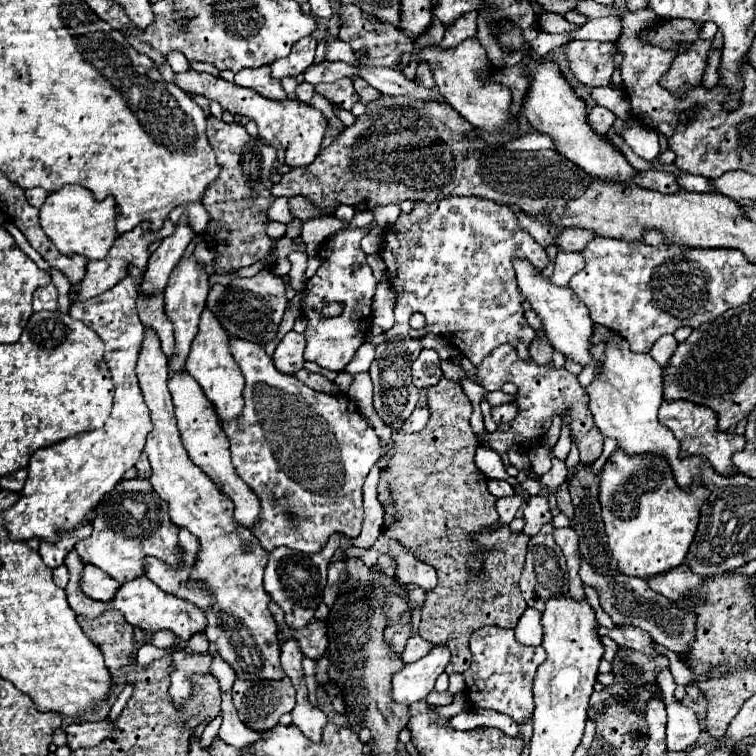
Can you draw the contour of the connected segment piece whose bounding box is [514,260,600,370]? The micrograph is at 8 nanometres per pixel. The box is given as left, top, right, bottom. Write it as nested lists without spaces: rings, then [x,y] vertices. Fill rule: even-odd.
[[[514,260],[514,268],[516,268],[516,276],[518,276],[518,288],[520,288],[522,296],[528,300],[530,310],[534,310],[536,316],[540,318],[542,328],[544,328],[550,344],[554,346],[554,350],[564,354],[564,358],[570,362],[576,362],[582,366],[594,364],[594,368],[600,370],[600,360],[596,360],[590,354],[594,322],[588,316],[588,308],[574,296],[574,292],[570,292],[570,288],[558,288],[558,286],[550,284],[550,280],[542,278],[528,262]]]

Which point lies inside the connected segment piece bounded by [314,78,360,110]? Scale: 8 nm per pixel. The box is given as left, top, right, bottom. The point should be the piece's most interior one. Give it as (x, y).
(342, 93)

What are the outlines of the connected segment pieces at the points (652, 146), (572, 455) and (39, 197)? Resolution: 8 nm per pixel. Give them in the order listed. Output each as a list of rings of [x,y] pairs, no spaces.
[[[632,120],[630,126],[624,130],[624,140],[632,148],[632,152],[644,160],[656,160],[660,154],[658,134],[636,120]]]
[[[572,439],[571,450],[565,461],[565,464],[566,464],[568,471],[570,472],[566,480],[566,483],[568,483],[570,482],[570,476],[572,472],[574,472],[576,467],[580,464],[579,451],[578,451],[577,445],[574,439]]]
[[[32,188],[32,190],[26,190],[26,198],[28,198],[28,204],[34,206],[34,208],[40,208],[44,204],[44,198],[48,196],[48,192],[42,192],[42,188]]]

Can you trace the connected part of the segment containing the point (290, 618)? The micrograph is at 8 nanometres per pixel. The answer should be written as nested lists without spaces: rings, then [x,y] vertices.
[[[332,534],[328,538],[328,544],[316,552],[316,554],[304,554],[286,546],[278,546],[274,548],[274,552],[270,552],[268,556],[268,564],[264,570],[264,588],[270,594],[270,598],[284,610],[286,614],[286,624],[292,630],[300,630],[304,628],[312,618],[314,612],[322,600],[322,592],[326,588],[326,568],[334,556],[334,552],[338,550],[340,544],[340,536]]]

